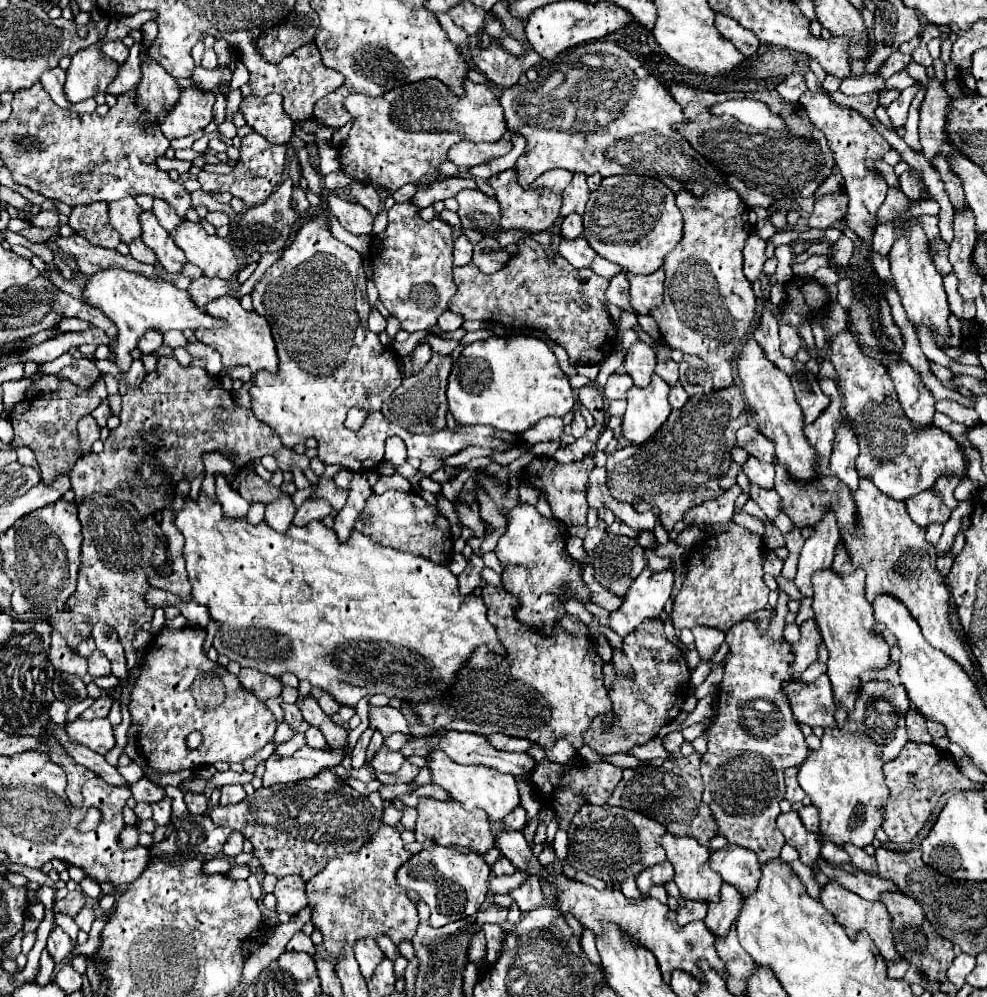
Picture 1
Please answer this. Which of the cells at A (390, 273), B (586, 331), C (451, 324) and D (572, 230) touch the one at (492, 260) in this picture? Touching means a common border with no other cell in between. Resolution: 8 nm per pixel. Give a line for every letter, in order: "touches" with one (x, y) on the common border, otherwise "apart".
A: apart
B: touches (492, 272)
C: apart
D: apart

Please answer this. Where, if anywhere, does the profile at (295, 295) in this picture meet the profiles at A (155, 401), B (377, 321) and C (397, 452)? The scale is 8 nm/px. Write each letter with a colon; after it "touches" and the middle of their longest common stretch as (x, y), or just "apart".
A: touches (271, 428)
B: touches (367, 324)
C: touches (401, 440)

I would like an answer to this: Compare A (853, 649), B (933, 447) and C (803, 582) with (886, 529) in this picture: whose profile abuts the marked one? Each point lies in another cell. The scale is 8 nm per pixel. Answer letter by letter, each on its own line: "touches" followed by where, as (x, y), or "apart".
A: touches (864, 583)
B: touches (880, 490)
C: touches (839, 534)

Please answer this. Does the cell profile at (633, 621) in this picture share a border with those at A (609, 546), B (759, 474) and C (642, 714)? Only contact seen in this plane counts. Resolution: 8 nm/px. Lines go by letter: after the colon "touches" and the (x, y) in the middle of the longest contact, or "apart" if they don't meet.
A: touches (633, 580)
B: apart
C: touches (640, 624)

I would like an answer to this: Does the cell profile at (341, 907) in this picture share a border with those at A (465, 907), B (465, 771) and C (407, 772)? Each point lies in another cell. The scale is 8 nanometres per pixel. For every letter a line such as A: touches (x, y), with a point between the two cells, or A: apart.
A: touches (397, 871)
B: apart
C: apart

